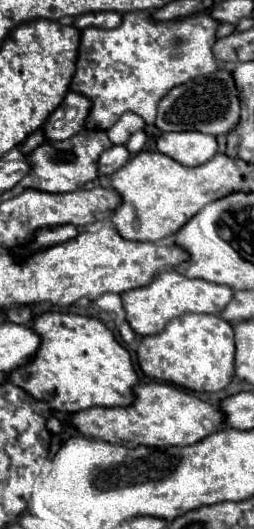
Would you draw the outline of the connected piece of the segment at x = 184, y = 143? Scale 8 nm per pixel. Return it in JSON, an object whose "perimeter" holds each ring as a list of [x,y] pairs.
{"perimeter":[[[199,131],[161,133],[161,137],[157,139],[157,149],[185,167],[197,167],[215,157],[217,141],[213,135]]]}

